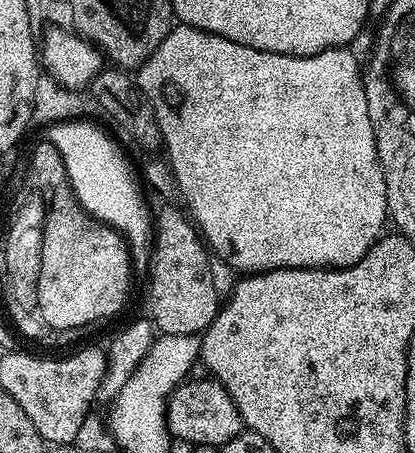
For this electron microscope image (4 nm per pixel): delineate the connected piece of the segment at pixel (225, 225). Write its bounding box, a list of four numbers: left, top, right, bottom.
[137,25,388,273]

